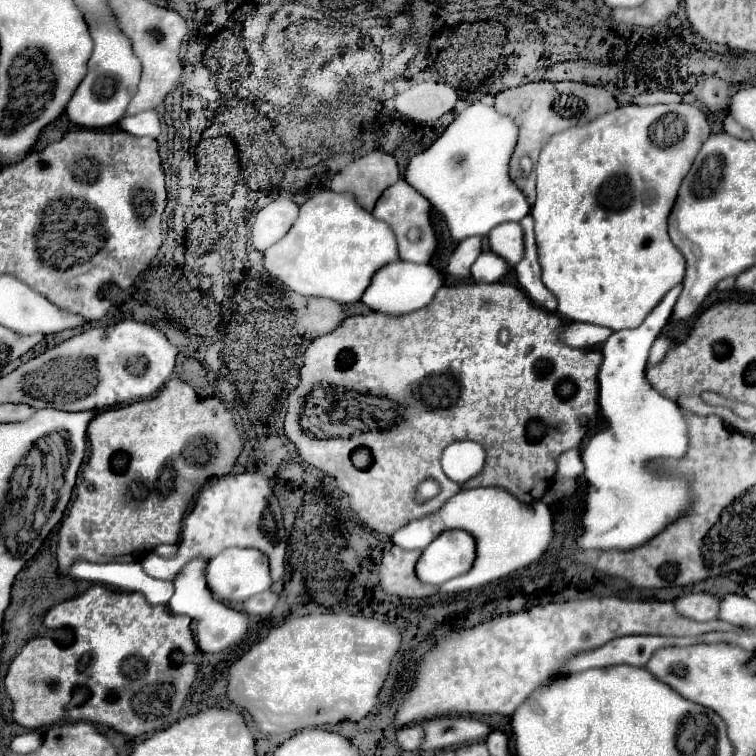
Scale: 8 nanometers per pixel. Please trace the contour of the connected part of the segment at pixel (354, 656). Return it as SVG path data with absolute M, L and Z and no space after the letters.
M327 612L327 614L309 614L309 616L301 616L301 618L289 618L285 624L273 628L267 638L263 638L261 642L257 642L249 652L245 652L231 668L229 668L229 698L233 704L245 708L247 712L251 712L257 728L263 732L263 734L281 734L281 732L287 732L291 730L293 726L295 728L321 728L321 726L329 726L329 724L337 724L337 722L343 722L343 720L361 720L365 718L373 708L375 704L379 702L379 692L387 680L387 674L391 670L391 660L395 658L395 654L399 652L399 646L401 646L401 630L391 624L391 622L385 622L381 618L367 618L367 616L357 616L357 614L349 614L349 612Z

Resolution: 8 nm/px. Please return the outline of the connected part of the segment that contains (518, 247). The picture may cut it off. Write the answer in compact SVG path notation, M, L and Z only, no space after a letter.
M503 222L489 232L491 252L505 258L511 266L521 260L523 252L523 230L517 222Z

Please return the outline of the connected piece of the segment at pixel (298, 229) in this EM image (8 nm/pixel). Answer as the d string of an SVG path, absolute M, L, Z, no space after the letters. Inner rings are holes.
M321 190L301 204L299 218L285 238L265 252L265 268L301 296L321 296L343 304L359 302L371 278L383 266L397 262L393 230L361 208L353 194Z

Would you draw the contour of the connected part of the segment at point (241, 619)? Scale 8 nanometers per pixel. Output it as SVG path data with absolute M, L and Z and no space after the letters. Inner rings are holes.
M193 558L179 570L179 574L173 580L175 594L169 600L169 608L171 608L171 612L185 614L197 622L195 636L197 636L197 644L203 652L223 652L225 648L241 642L241 638L245 636L245 632L249 628L249 618L243 612L237 612L237 610L229 608L227 604L213 598L213 594L209 592L207 584L205 584L205 566L207 566L205 558Z

